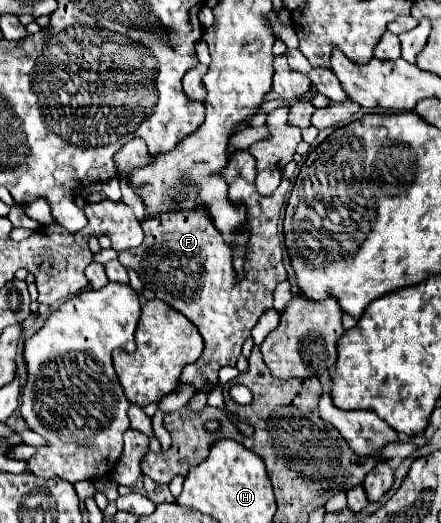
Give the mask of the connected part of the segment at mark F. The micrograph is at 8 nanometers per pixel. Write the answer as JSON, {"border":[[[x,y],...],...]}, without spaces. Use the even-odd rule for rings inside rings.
{"border":[[[235,151],[223,175],[229,183],[229,197],[235,203],[245,203],[249,217],[247,225],[251,231],[251,241],[249,257],[245,261],[245,277],[241,281],[237,281],[233,271],[231,249],[203,209],[175,211],[163,217],[145,219],[141,223],[145,241],[137,249],[119,253],[121,265],[133,269],[157,299],[169,303],[199,329],[205,341],[205,351],[193,367],[185,367],[181,373],[181,385],[193,385],[195,393],[201,393],[207,385],[209,391],[219,387],[217,371],[225,365],[235,367],[243,341],[251,335],[251,329],[259,317],[273,307],[275,287],[287,279],[281,261],[277,223],[281,205],[291,189],[291,181],[282,179],[270,197],[259,195],[255,189],[255,157],[249,155],[249,151]]]}

